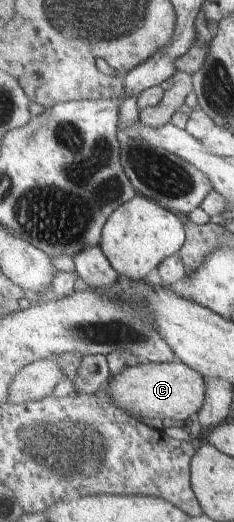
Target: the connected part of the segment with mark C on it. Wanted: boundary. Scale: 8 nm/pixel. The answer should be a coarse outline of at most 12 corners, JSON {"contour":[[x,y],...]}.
{"contour":[[180,360],[140,363],[106,392],[124,412],[185,425],[206,378]]}

